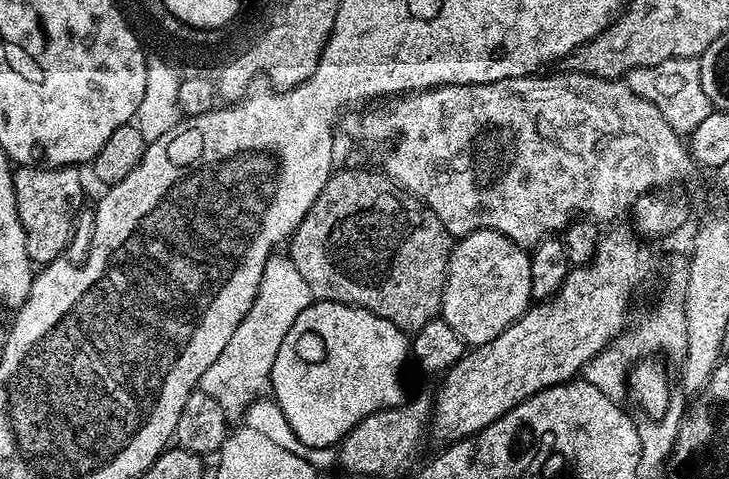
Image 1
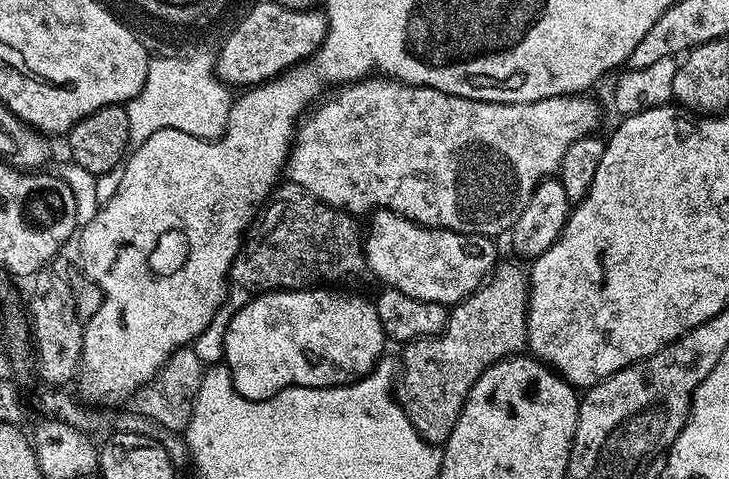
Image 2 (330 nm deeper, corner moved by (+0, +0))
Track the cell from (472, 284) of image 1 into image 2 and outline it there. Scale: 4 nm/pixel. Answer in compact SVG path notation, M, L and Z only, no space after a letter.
M383 210L372 218L372 229L369 232L367 229L363 241L367 271L373 272L381 285L402 290L402 294L410 294L410 298L455 306L472 295L498 263L496 248L492 245L495 243L487 236L469 236L463 232L449 232L447 228L426 228L395 212Z

